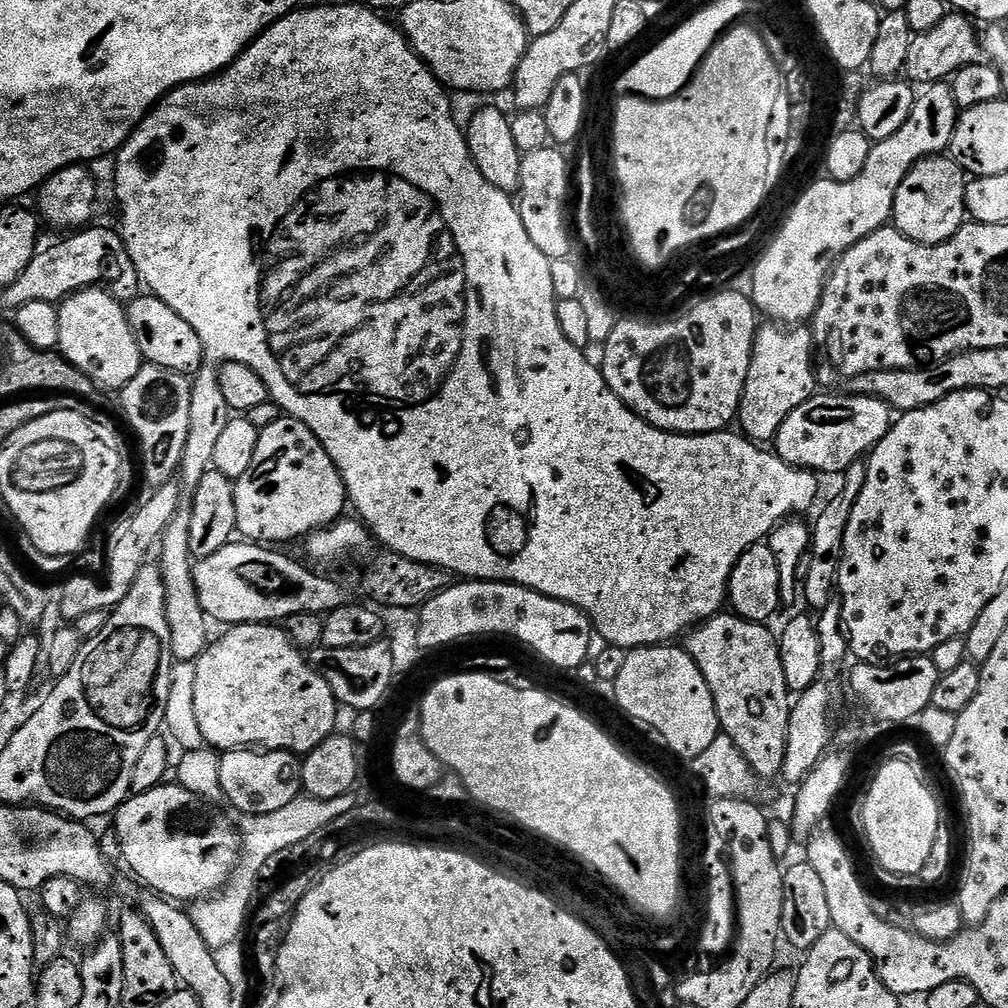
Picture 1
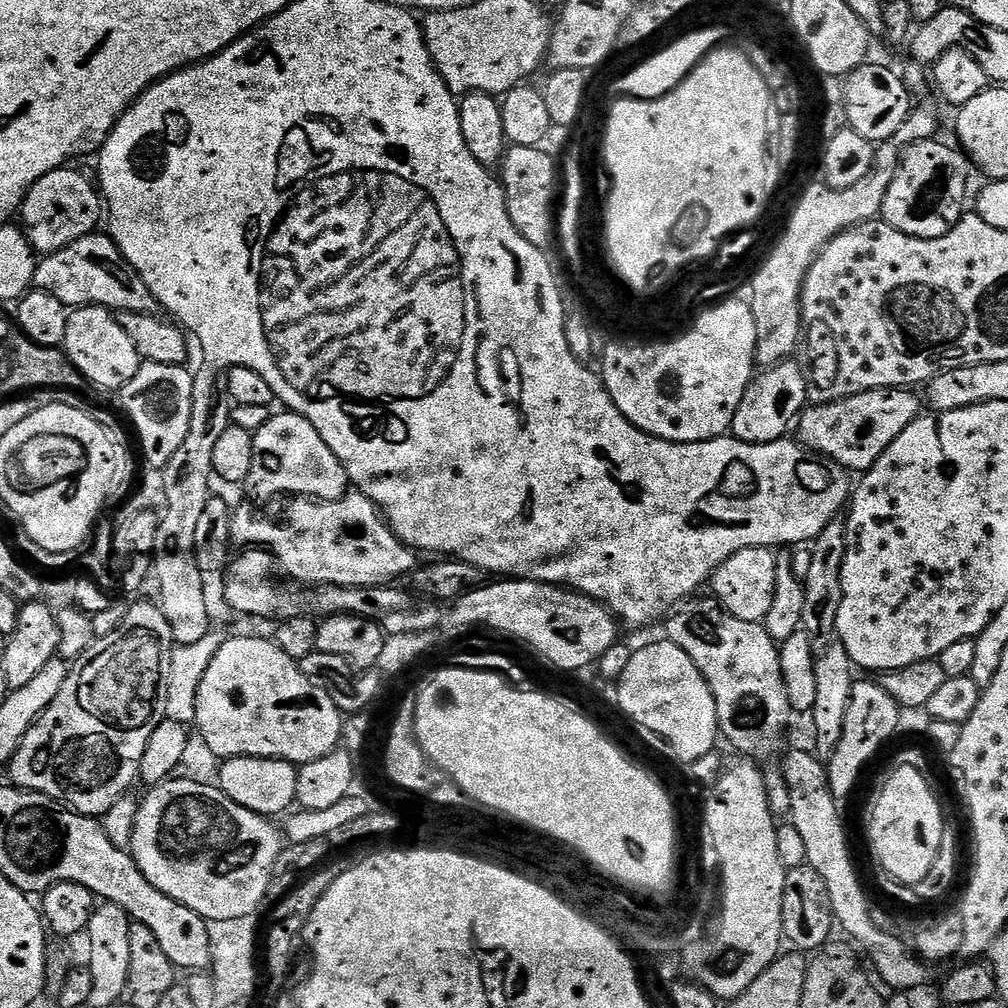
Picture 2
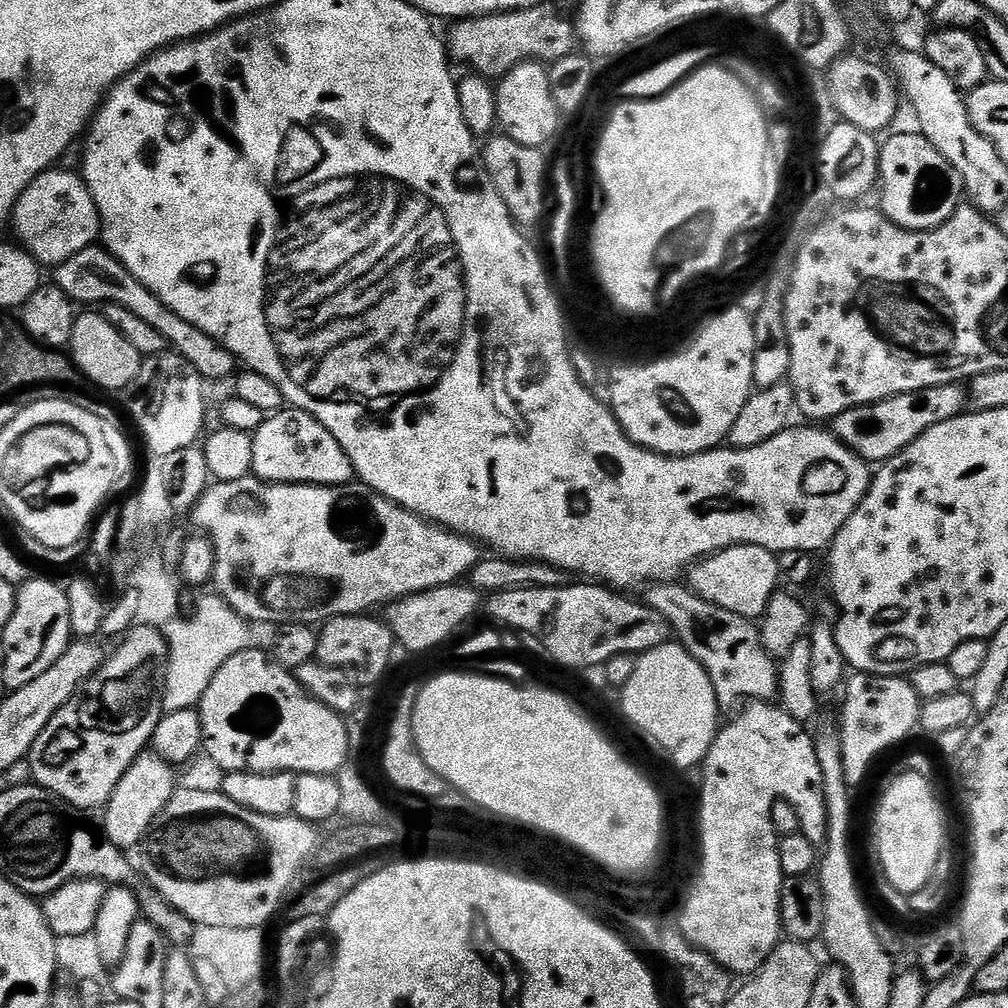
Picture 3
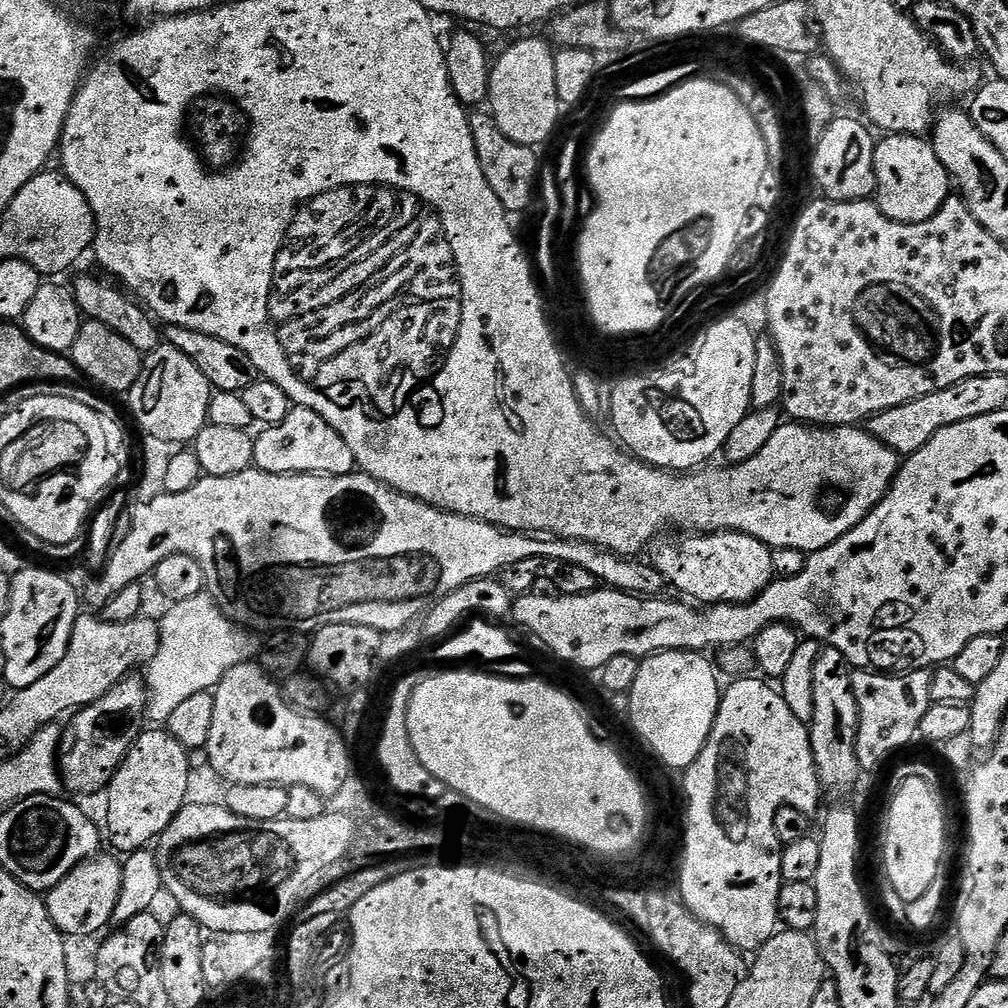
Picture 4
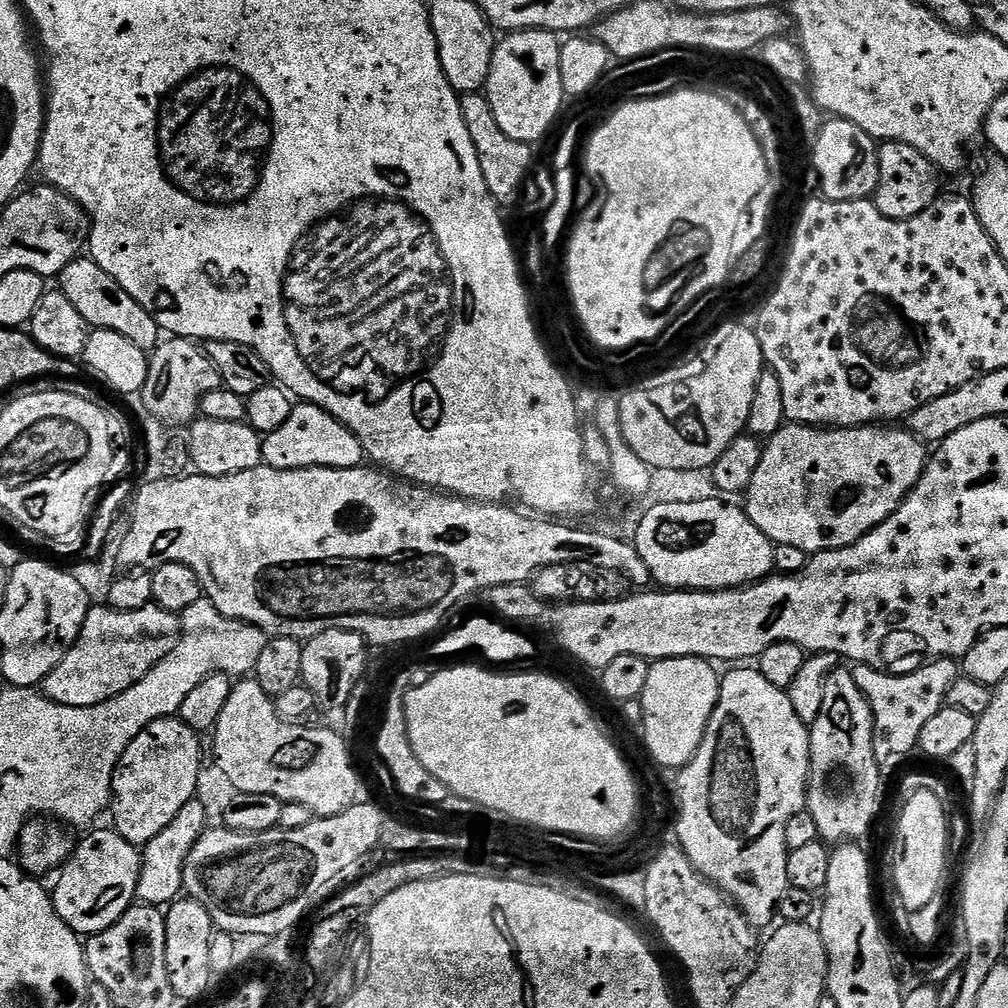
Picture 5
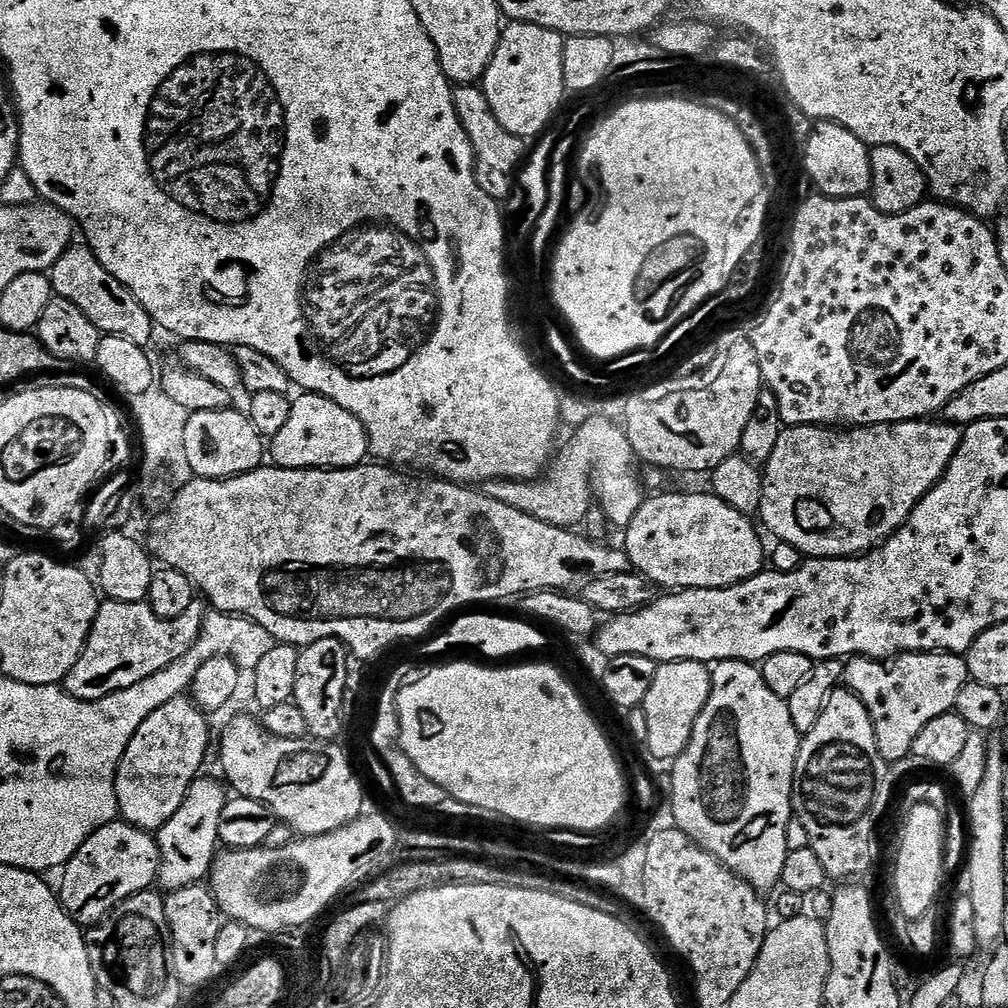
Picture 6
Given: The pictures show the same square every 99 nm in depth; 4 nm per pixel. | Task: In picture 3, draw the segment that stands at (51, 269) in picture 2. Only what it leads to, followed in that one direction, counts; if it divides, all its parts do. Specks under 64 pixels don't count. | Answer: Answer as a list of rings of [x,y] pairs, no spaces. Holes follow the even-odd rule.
[[[91,246],[80,250],[72,258],[67,258],[66,261],[56,266],[54,274],[56,274],[54,277],[56,287],[62,289],[77,305],[117,304],[126,306],[126,310],[130,310],[130,314],[138,314],[138,318],[142,318],[142,322],[146,322],[153,330],[158,330],[158,334],[162,334],[162,338],[166,338],[171,351],[186,358],[186,362],[190,362],[196,367],[204,381],[224,380],[228,375],[231,377],[237,371],[238,361],[234,354],[230,354],[230,350],[223,348],[213,336],[206,334],[203,328],[194,326],[194,322],[190,322],[186,318],[178,318],[178,314],[174,314],[174,310],[167,308],[145,284],[138,282],[138,278],[134,278],[134,274],[130,274],[130,270],[126,270],[124,263],[107,248]]]

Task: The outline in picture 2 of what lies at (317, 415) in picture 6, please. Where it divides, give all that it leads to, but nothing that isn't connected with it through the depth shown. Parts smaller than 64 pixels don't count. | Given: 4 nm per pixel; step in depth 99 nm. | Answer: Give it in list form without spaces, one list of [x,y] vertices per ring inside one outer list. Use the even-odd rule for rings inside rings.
[[[280,410],[277,416],[269,415],[266,426],[254,434],[254,462],[250,465],[247,488],[256,500],[272,500],[275,496],[337,500],[348,495],[350,481],[334,450],[322,442],[322,434],[297,412]]]

